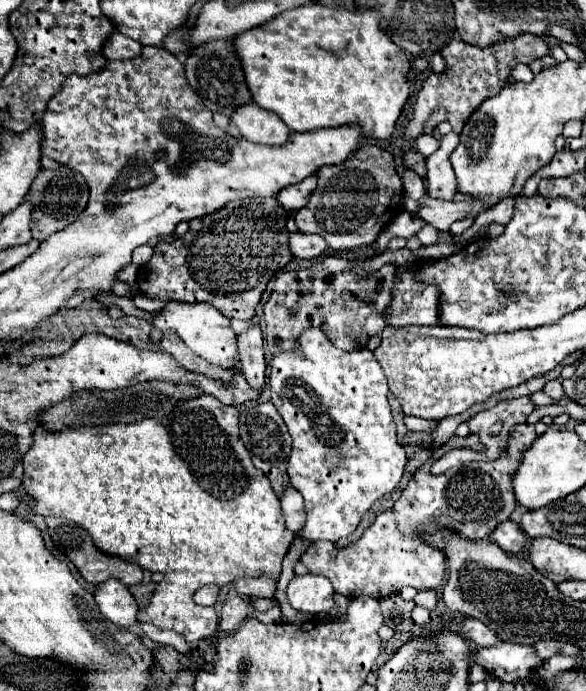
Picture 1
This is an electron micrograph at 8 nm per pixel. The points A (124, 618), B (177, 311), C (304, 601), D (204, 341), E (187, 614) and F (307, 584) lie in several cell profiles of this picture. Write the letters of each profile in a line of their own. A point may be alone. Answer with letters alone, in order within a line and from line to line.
A
B D
C F
E

